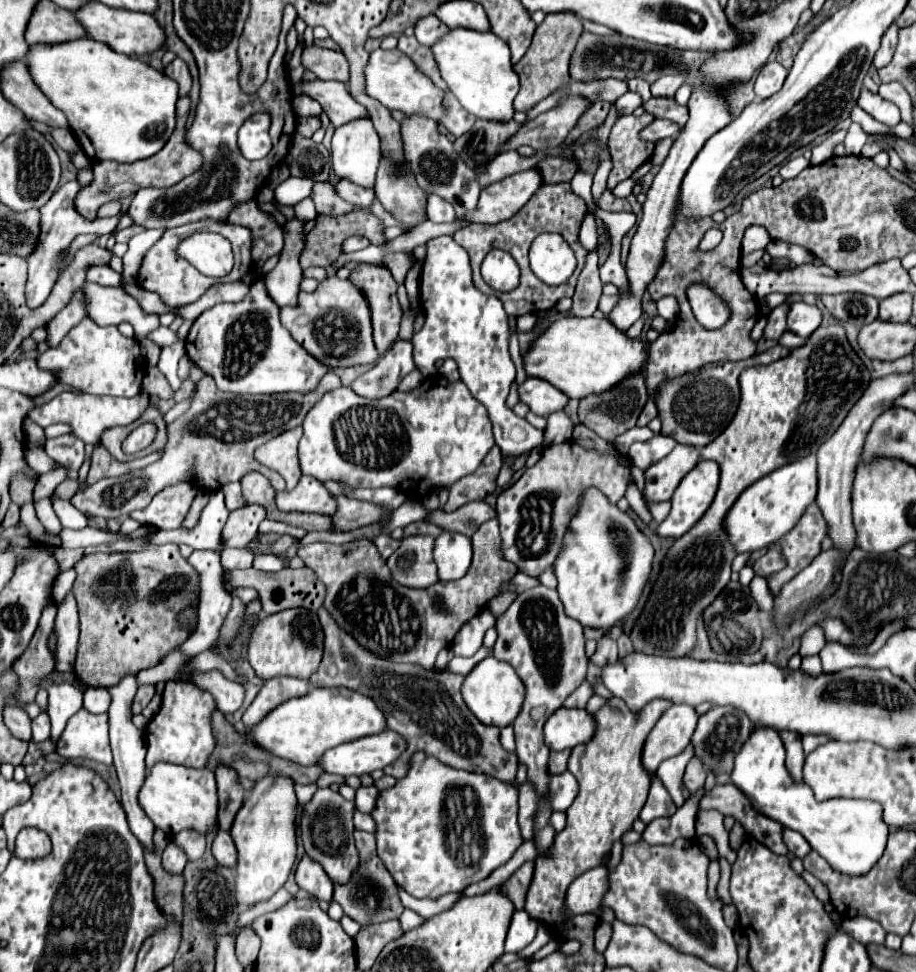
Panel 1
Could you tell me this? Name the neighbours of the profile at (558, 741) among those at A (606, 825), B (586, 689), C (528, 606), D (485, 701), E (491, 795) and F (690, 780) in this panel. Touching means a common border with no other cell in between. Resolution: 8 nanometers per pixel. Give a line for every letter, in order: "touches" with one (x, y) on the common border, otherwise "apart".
A: touches (592, 736)
B: touches (573, 707)
C: touches (544, 724)
D: apart
E: apart
F: apart

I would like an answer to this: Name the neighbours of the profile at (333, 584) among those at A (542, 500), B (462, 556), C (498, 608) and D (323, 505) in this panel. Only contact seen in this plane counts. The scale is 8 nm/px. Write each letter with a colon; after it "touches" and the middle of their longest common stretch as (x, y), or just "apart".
A: touches (501, 546)
B: touches (467, 569)
C: touches (491, 599)
D: apart

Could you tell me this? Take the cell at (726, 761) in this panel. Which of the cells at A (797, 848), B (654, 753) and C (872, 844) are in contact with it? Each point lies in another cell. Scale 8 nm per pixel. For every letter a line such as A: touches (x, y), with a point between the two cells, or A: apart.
A: apart
B: touches (694, 729)
C: touches (739, 749)

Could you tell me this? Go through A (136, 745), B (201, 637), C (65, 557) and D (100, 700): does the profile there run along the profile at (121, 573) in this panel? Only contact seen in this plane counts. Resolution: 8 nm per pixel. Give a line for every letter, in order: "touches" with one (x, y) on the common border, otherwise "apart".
A: touches (120, 680)
B: touches (198, 576)
C: touches (79, 559)
D: touches (98, 687)

